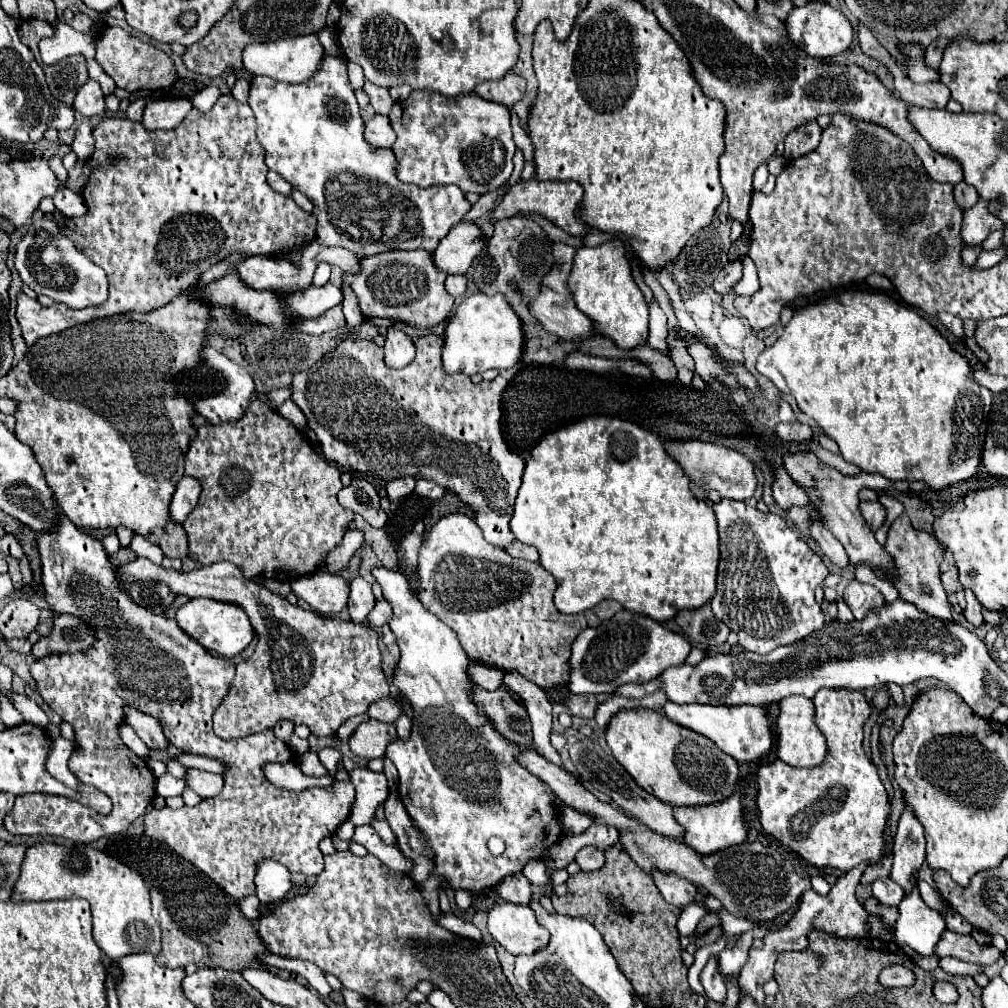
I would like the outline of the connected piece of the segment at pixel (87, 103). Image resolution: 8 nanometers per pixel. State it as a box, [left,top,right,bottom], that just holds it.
[74,80,106,116]

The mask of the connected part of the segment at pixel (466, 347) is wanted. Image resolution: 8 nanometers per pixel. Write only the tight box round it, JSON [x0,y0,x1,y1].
[442,294,522,376]

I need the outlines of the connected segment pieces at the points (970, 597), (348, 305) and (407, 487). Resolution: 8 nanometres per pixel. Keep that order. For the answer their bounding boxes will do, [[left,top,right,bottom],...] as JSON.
[[964,592,984,626],[341,284,364,328],[386,476,414,500]]

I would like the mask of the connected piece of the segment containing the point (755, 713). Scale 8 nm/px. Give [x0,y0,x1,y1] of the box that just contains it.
[664,704,774,762]

